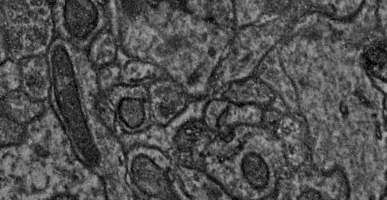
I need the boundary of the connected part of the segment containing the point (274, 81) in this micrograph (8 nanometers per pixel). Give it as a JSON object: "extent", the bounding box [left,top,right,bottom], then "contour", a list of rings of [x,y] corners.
{"extent":[253,44,310,148],"contour":[[[277,44],[266,53],[256,67],[253,76],[267,84],[275,94],[282,98],[289,115],[301,124],[303,139],[310,148],[307,122],[299,109],[295,86],[282,68],[279,55],[280,48],[281,44]]]}

